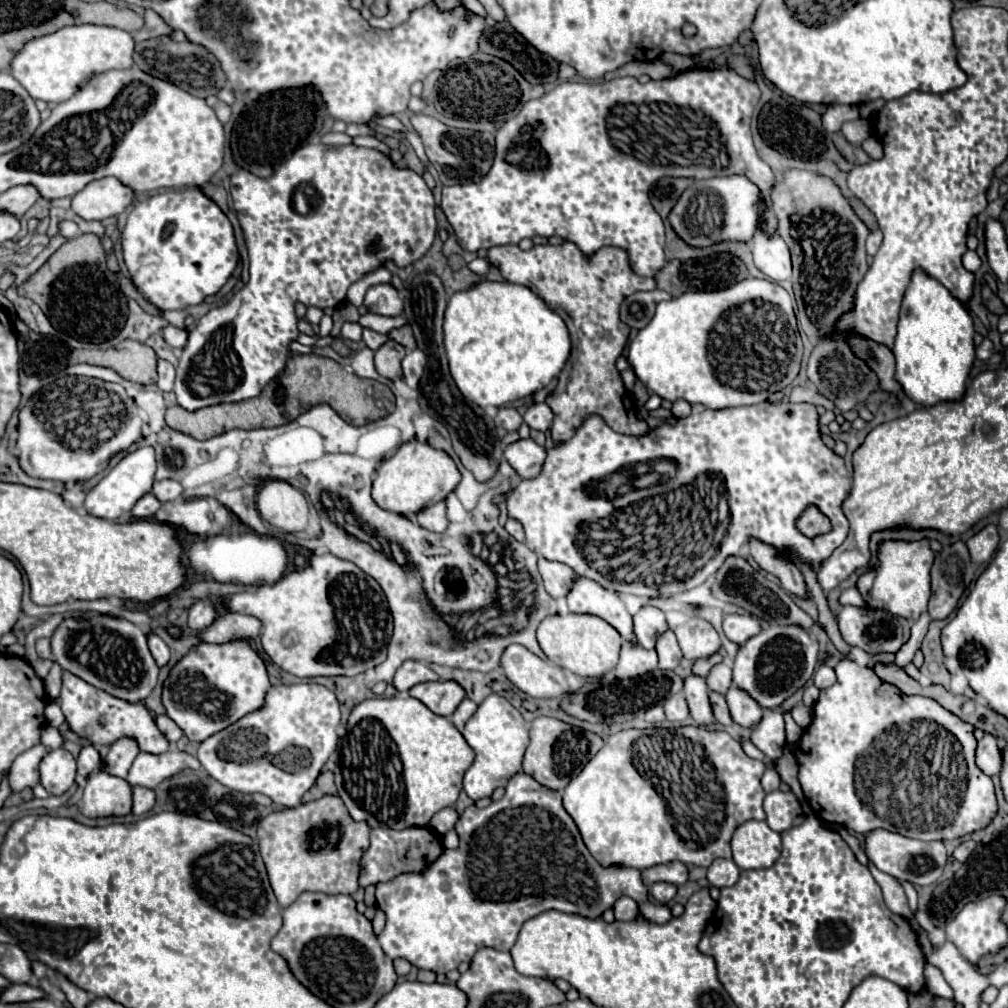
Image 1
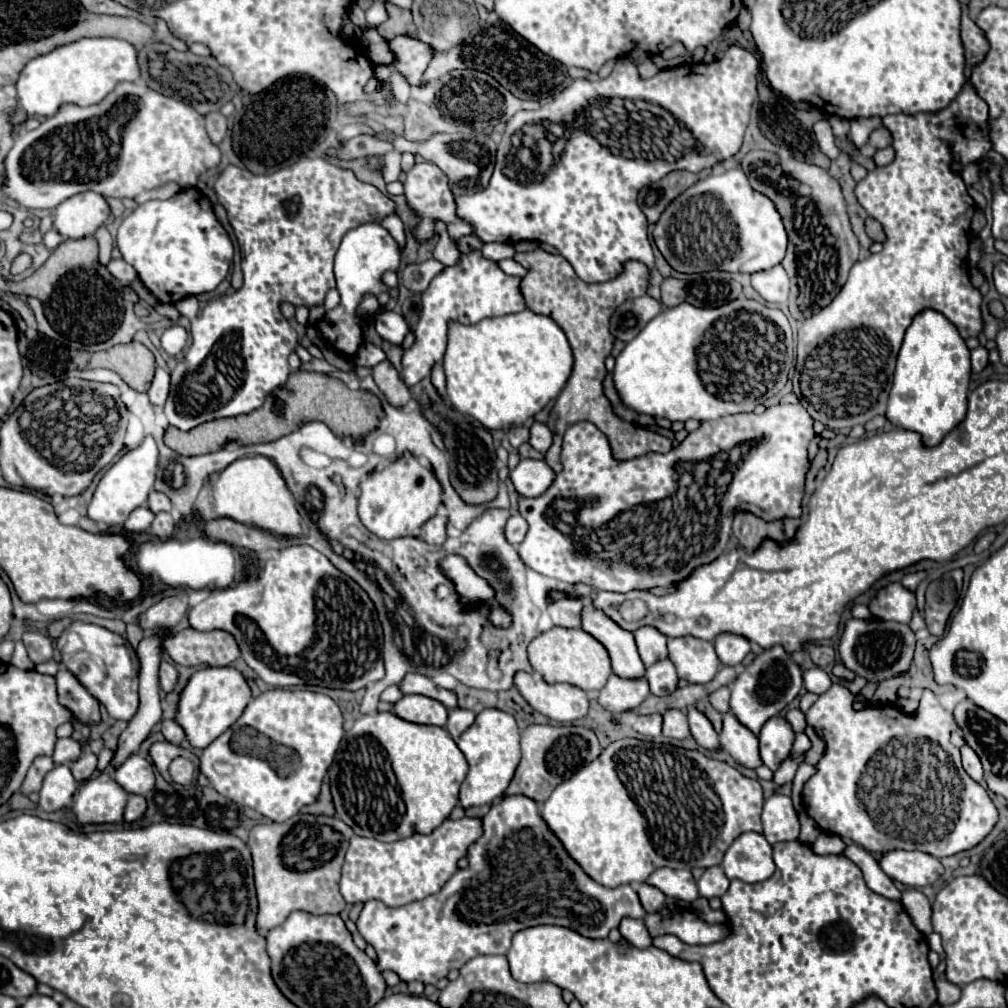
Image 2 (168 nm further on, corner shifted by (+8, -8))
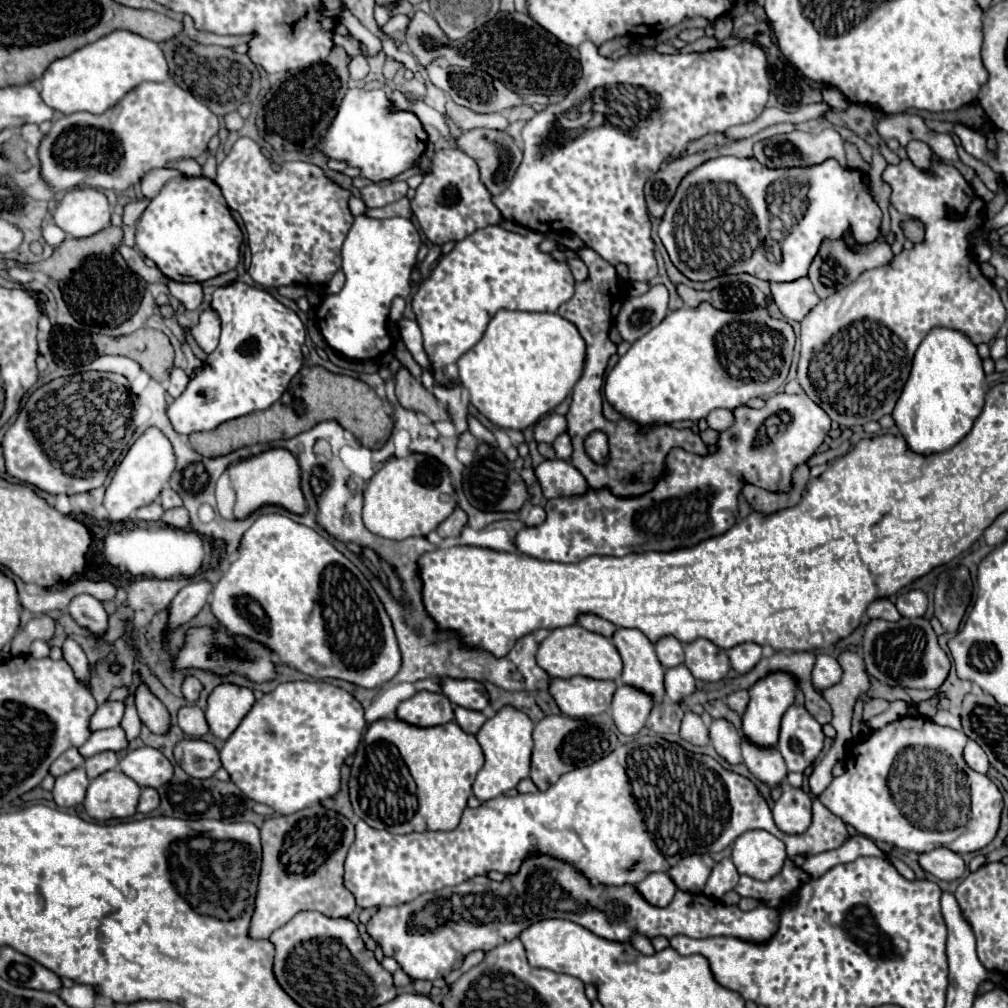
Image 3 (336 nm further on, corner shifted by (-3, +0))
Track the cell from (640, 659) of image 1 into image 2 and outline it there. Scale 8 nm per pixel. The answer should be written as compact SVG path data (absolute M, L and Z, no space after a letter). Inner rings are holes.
M613 673L599 693L599 703L613 713L623 713L631 707L637 707L647 695L649 683L645 677L641 677L641 681L625 681Z

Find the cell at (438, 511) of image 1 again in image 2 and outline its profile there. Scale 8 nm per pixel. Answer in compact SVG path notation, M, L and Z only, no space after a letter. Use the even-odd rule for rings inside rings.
M435 515L429 521L423 523L423 527L419 529L419 537L427 543L439 545L445 541L445 525L447 525L447 517L443 515Z

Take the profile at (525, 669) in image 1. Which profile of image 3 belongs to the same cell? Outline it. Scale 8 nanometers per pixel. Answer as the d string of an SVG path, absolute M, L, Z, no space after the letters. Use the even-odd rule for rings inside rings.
M572 677L566 681L550 679L550 693L560 711L568 717L588 717L608 711L616 687L614 681L598 681L590 677Z

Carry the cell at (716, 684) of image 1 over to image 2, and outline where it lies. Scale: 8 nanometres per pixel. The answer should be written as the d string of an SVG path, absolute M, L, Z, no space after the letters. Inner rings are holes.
M721 687L717 691L713 691L709 695L709 701L711 705L719 711L719 713L727 713L729 711L729 689L727 687Z

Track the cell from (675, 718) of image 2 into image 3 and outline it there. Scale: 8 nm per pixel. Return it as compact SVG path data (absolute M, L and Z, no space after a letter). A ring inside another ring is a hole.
M688 711L682 719L682 729L680 729L680 737L692 745L704 747L710 743L708 737L708 727L702 723L702 719L698 715L694 715L692 711Z

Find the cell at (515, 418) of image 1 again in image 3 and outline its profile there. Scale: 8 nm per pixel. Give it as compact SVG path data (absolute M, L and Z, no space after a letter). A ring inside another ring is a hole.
M550 413L546 415L544 419L540 419L536 423L536 431L534 431L534 437L536 441L544 441L544 443L554 443L554 439L560 435L560 433L566 433L566 417L564 415L558 415L558 413Z

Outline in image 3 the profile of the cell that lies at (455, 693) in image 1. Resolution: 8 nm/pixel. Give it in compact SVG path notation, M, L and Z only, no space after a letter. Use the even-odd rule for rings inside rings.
M418 691L414 697L398 705L396 717L416 727L436 727L450 723L454 719L454 711L446 695Z

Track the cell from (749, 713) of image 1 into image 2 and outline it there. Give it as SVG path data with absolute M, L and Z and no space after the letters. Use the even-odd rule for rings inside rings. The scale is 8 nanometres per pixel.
M731 711L723 715L723 731L719 739L721 739L721 747L729 751L737 763L751 769L761 765L757 735L745 729L745 725L741 725Z

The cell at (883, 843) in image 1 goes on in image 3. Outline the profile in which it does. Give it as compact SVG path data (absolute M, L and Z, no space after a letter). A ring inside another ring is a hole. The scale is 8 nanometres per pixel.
M938 847L930 853L922 853L918 863L924 871L932 873L934 877L938 877L942 881L960 879L964 875L964 869L966 869L962 857L946 847Z

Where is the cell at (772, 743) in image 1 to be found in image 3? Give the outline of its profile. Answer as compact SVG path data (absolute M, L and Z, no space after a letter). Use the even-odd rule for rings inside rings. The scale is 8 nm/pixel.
M792 705L782 717L778 751L790 771L804 773L824 747L822 725L808 713L804 705Z

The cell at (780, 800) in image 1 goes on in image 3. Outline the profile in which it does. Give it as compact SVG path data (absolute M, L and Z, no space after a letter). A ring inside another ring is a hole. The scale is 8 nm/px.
M784 787L782 797L774 803L772 809L774 823L782 833L800 835L812 823L812 799L806 791Z

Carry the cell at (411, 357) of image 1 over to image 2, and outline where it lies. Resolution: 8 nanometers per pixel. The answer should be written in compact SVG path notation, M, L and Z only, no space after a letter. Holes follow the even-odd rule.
M479 251L461 257L459 265L447 267L441 275L437 275L431 285L423 291L423 309L421 319L415 329L415 345L403 353L403 383L407 387L419 383L423 377L431 373L435 361L441 361L447 345L447 321L459 321L463 325L477 323L485 317L517 313L525 309L525 301L519 293L519 277L505 275L495 263L481 257Z

